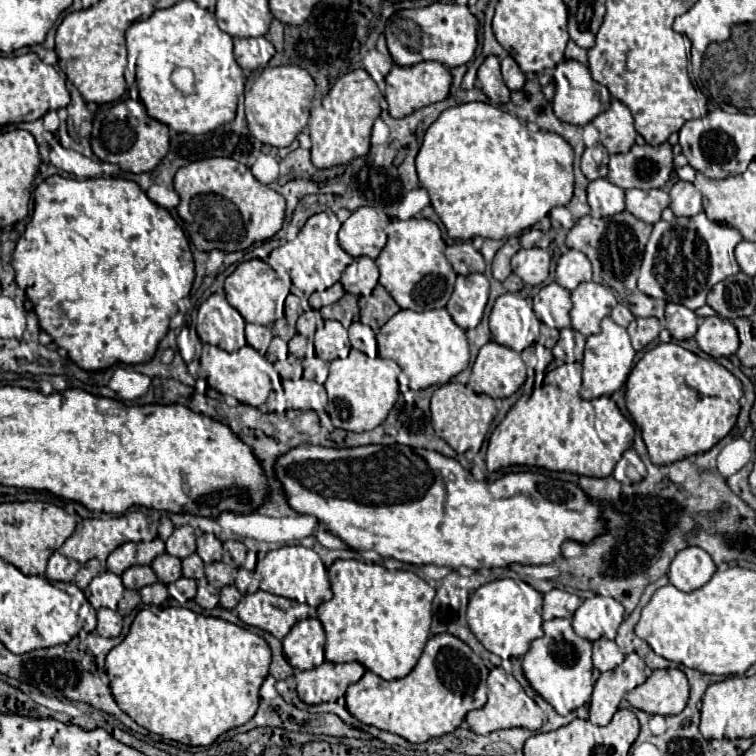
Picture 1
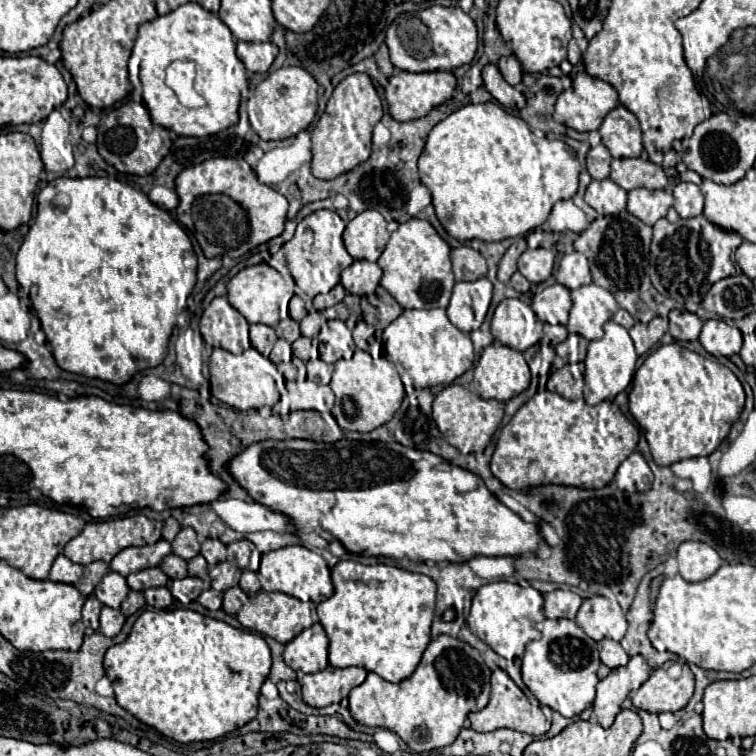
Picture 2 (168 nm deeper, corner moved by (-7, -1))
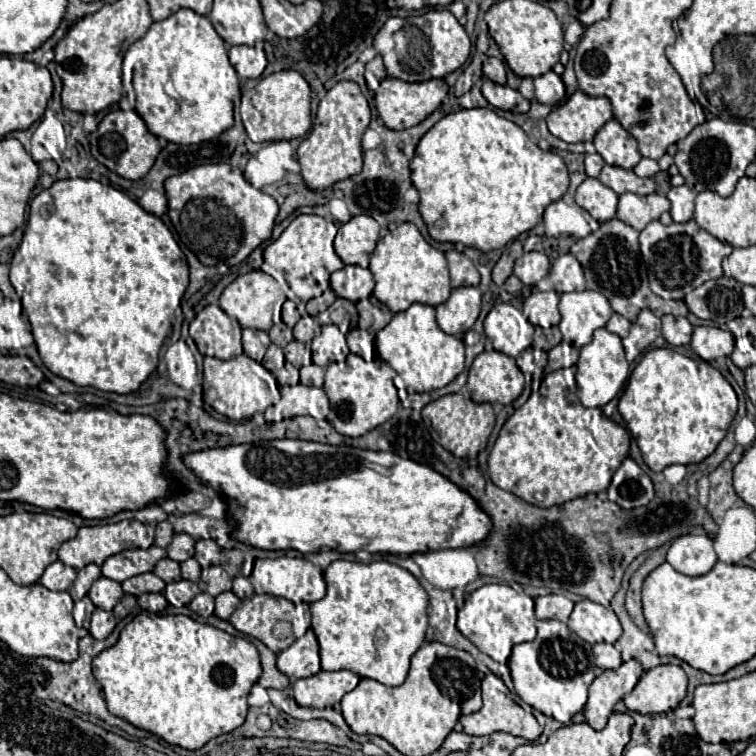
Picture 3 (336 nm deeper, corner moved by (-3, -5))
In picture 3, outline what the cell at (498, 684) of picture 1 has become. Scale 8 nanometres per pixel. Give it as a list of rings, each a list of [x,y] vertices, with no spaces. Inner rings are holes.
[[[487,673],[485,679],[483,679],[483,683],[481,683],[481,689],[483,689],[483,707],[477,713],[461,715],[459,717],[459,723],[463,725],[463,731],[467,735],[491,735],[495,731],[505,731],[505,733],[519,735],[519,737],[525,737],[529,741],[535,741],[543,733],[543,729],[539,727],[539,723],[533,717],[533,713],[525,711],[521,705],[517,705],[511,699],[511,691],[501,681],[501,677],[497,677],[493,673]]]

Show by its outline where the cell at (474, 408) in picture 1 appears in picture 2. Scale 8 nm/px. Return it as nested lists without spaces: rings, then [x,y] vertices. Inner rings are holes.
[[[461,385],[445,387],[433,401],[433,421],[437,423],[441,435],[449,445],[457,447],[461,453],[481,453],[491,441],[503,419],[503,403],[495,399],[483,399],[477,393]]]

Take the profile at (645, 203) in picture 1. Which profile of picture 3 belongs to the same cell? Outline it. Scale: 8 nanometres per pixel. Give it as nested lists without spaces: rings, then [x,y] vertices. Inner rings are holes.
[[[623,193],[619,195],[617,205],[617,219],[631,225],[633,229],[645,229],[651,221],[657,221],[661,213],[669,211],[669,199],[665,195],[635,195],[635,193]]]

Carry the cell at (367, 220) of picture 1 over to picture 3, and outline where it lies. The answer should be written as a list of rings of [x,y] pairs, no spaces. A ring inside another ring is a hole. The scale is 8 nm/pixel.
[[[357,215],[339,227],[335,251],[345,265],[369,267],[371,253],[379,241],[379,225],[369,215]]]

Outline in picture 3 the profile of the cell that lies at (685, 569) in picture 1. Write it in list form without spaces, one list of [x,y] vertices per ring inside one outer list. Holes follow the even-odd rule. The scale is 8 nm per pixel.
[[[705,535],[679,537],[667,551],[667,563],[675,571],[689,577],[709,573],[717,563],[717,555],[713,553],[713,539]]]

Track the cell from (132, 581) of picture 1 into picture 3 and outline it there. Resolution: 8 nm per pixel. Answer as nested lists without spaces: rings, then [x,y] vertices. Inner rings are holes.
[[[143,573],[135,575],[121,583],[123,591],[129,595],[141,595],[141,593],[161,593],[165,589],[165,581],[159,579],[155,573]]]

